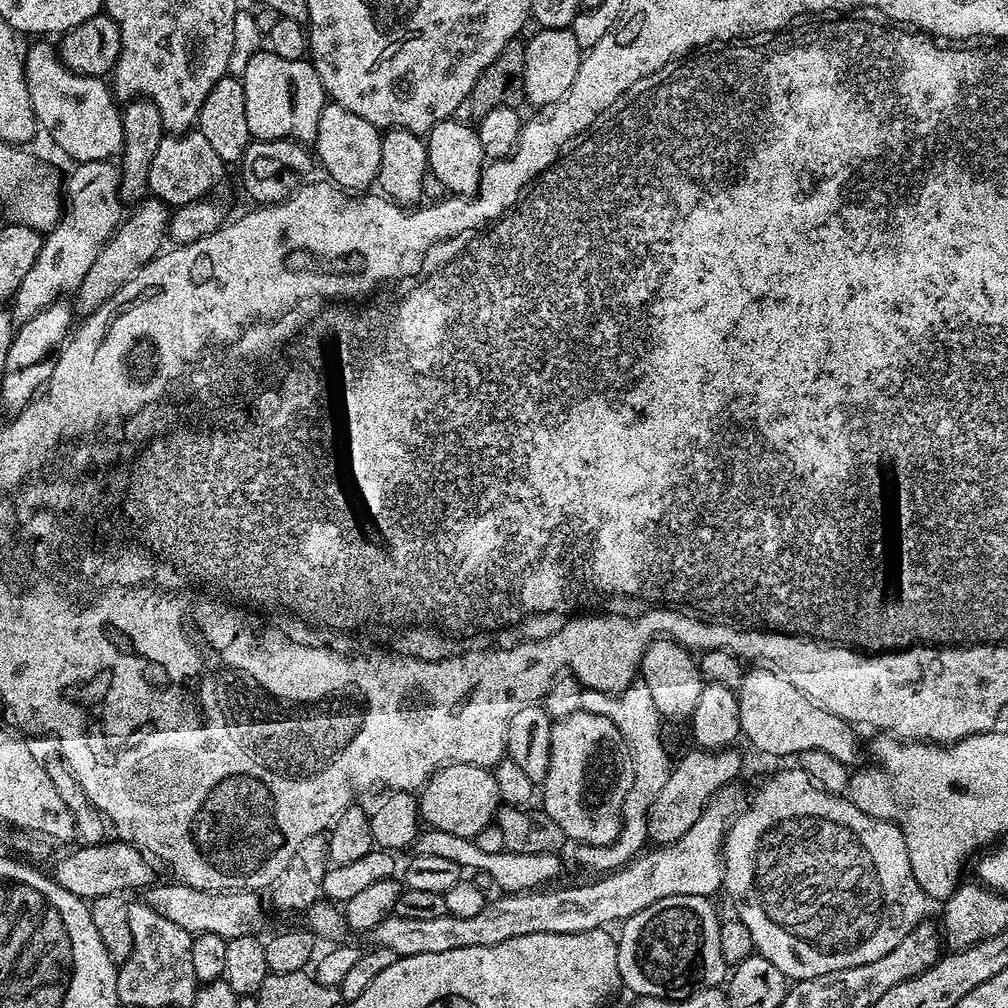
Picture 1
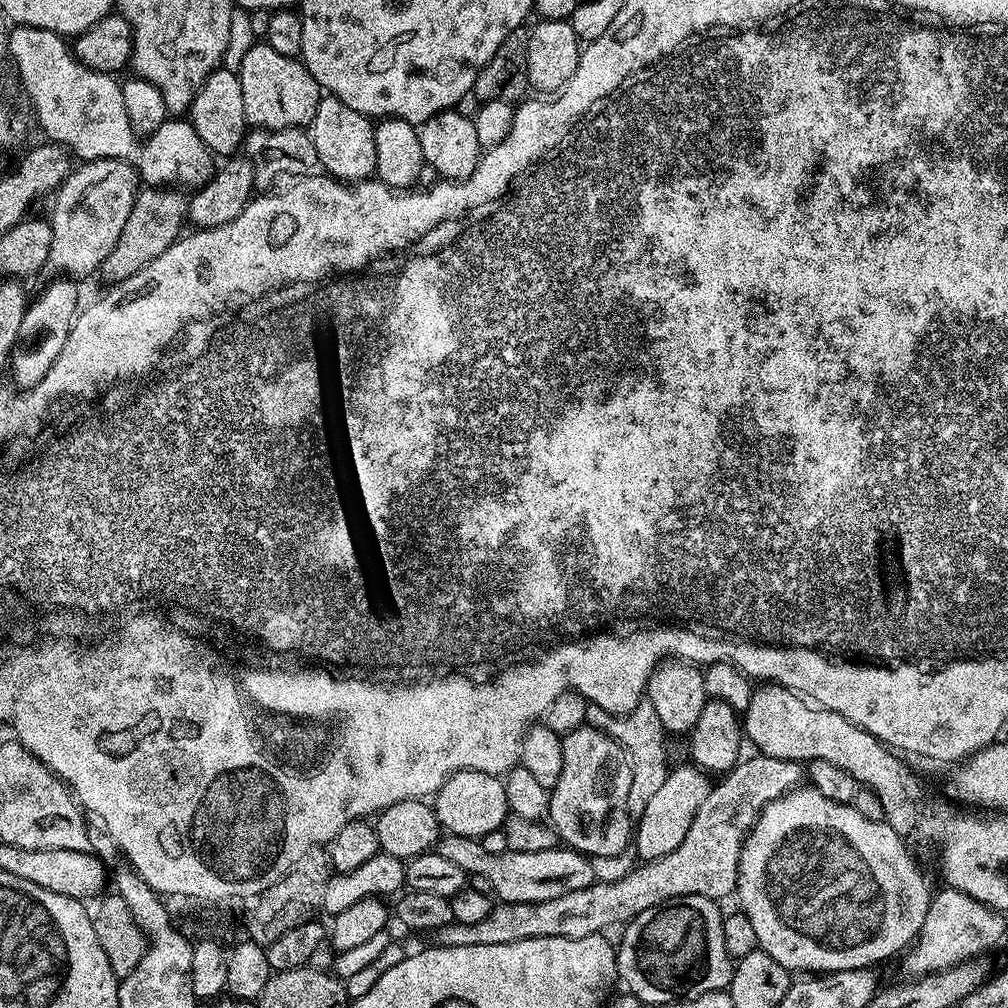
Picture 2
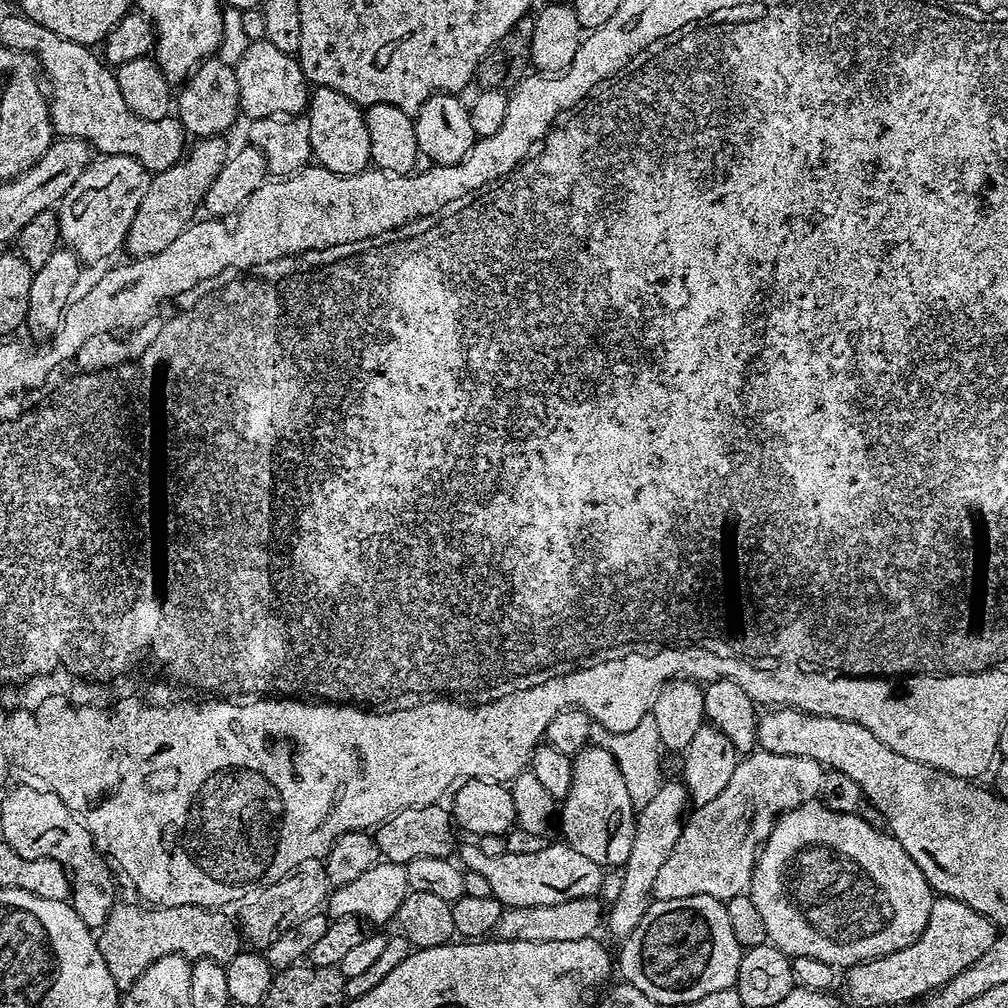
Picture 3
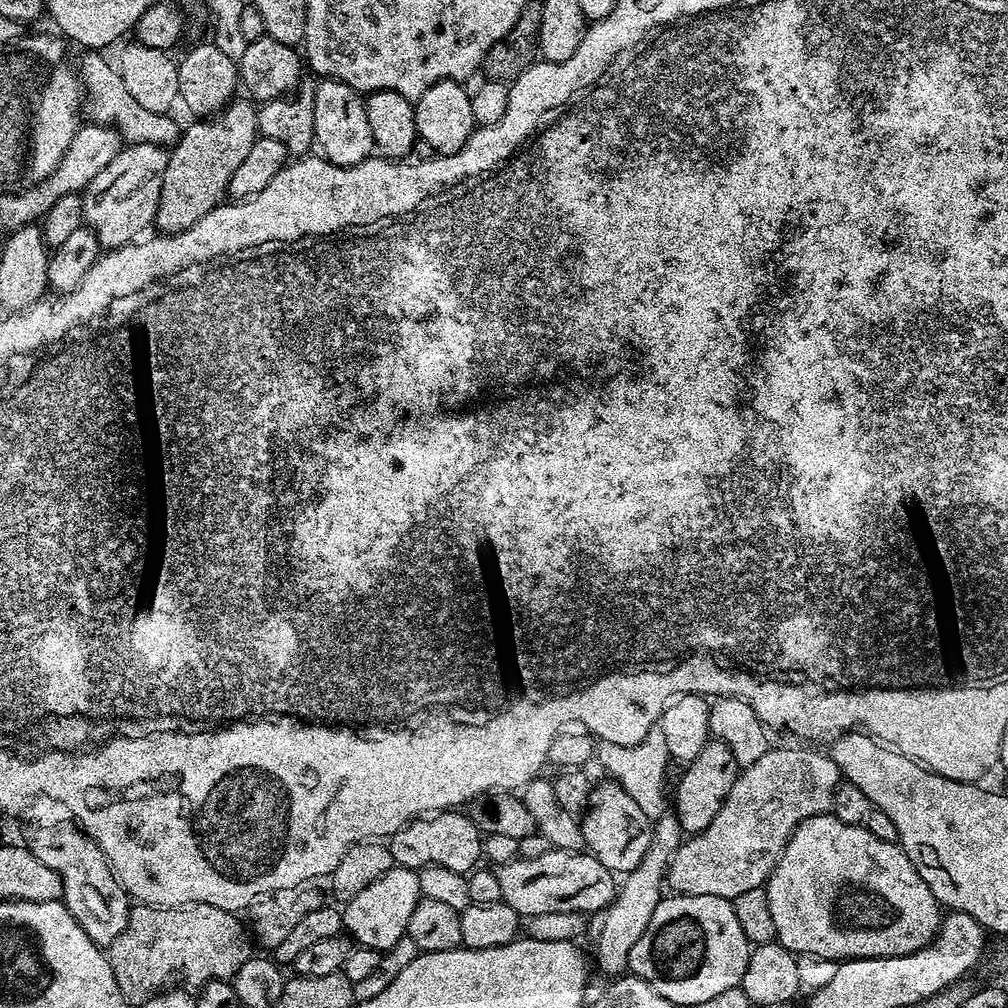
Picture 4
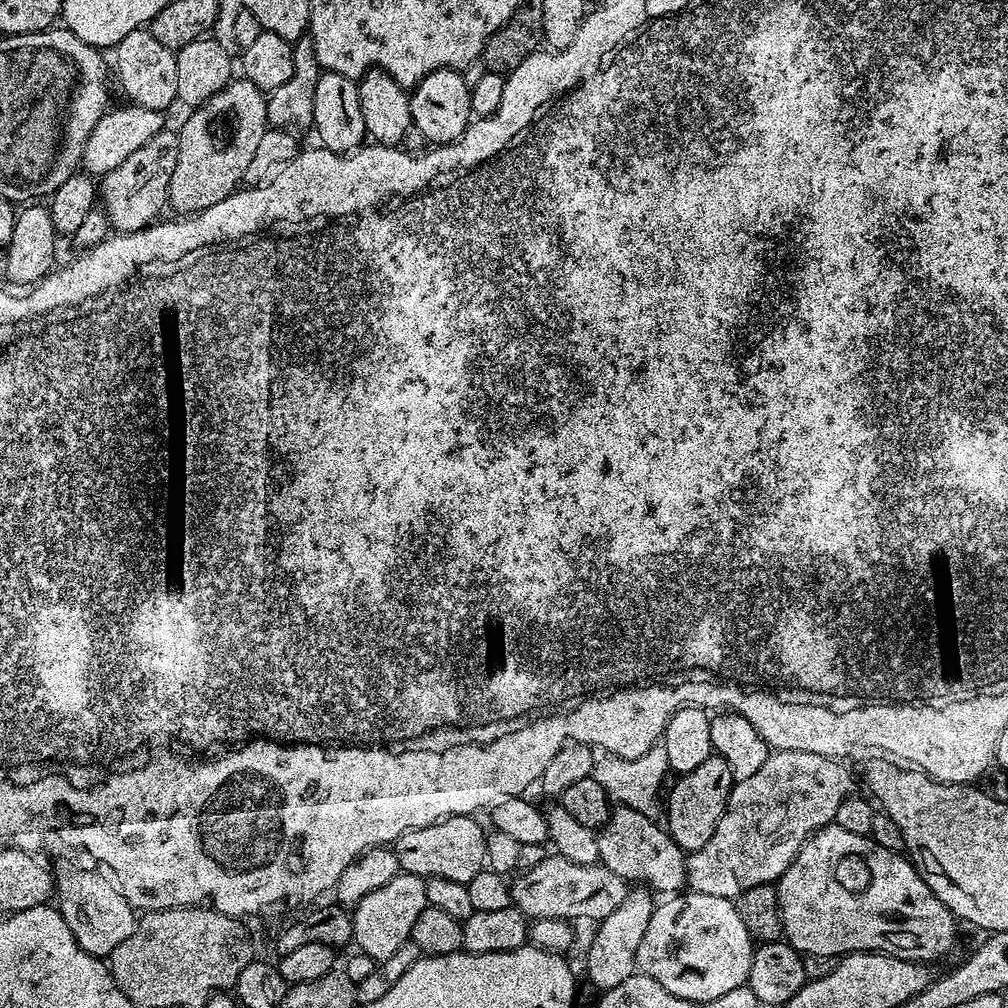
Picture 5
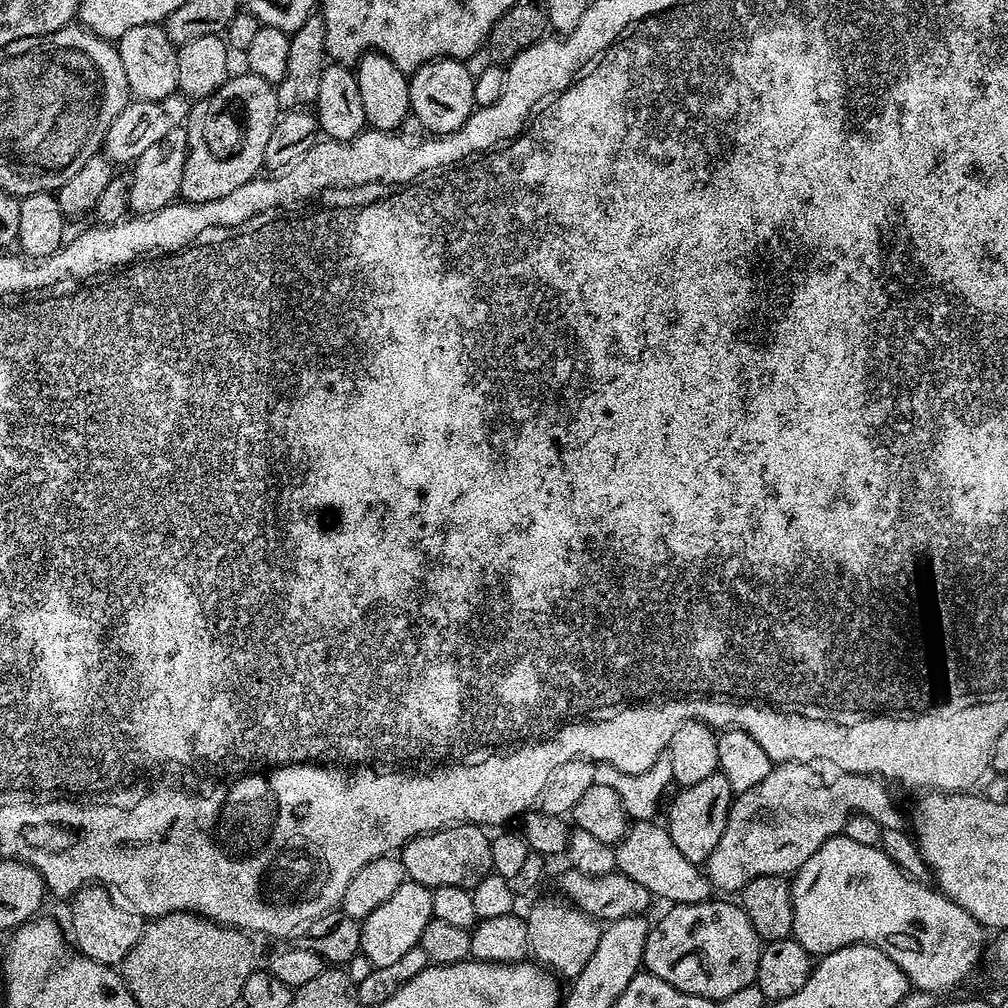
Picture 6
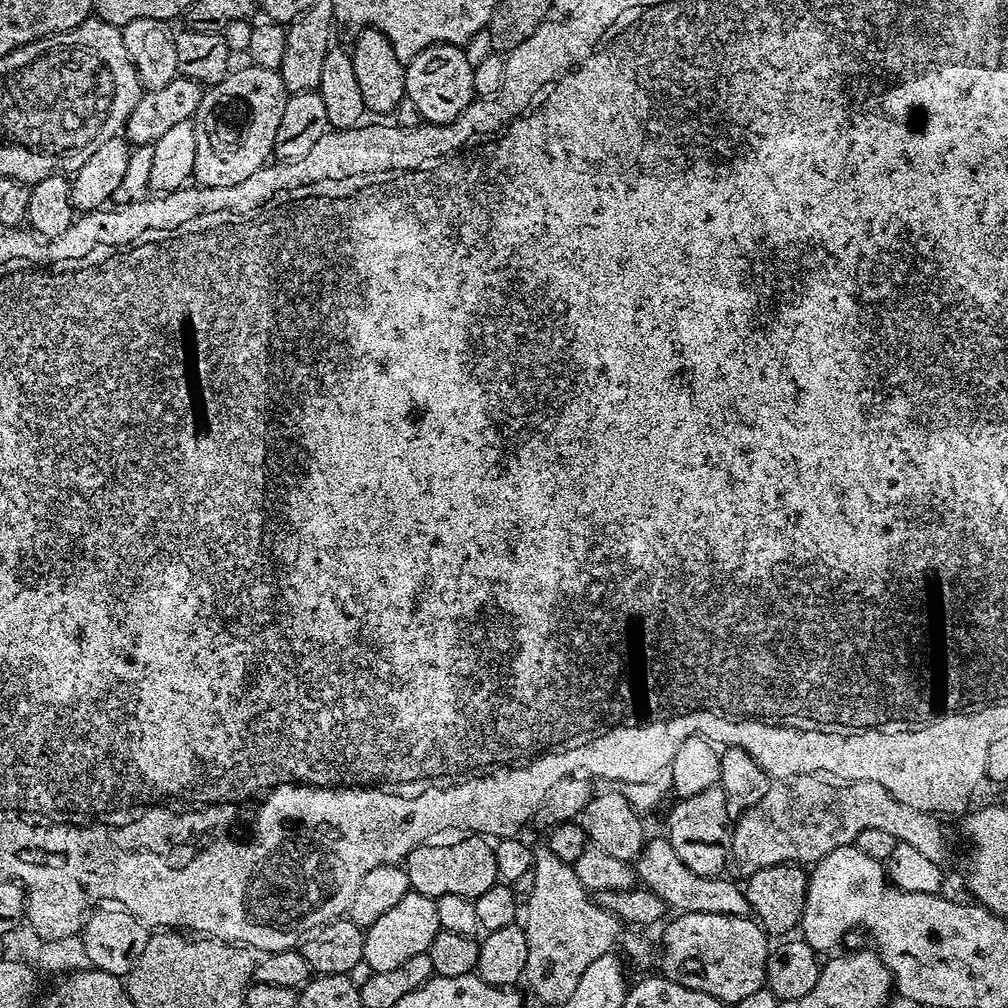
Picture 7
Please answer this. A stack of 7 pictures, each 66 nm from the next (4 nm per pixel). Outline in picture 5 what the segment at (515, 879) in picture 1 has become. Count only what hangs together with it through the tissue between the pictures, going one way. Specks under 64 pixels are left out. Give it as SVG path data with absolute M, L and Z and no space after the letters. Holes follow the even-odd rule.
M548 854L544 861L521 871L511 881L514 907L533 921L537 920L592 920L599 922L610 918L630 891L629 881L623 880L605 864L579 864L555 854Z

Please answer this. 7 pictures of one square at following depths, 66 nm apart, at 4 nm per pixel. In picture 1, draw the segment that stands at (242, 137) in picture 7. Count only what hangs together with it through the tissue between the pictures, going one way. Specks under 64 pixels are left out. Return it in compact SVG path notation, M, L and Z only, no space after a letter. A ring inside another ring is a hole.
M146 198L131 209L130 216L121 219L117 229L104 244L104 249L94 258L86 278L77 286L74 293L74 308L81 317L86 318L91 312L97 312L126 282L138 275L150 261L160 255L166 244L168 234L169 205L155 198ZM164 244L164 245L163 245ZM76 299L76 300L75 300Z

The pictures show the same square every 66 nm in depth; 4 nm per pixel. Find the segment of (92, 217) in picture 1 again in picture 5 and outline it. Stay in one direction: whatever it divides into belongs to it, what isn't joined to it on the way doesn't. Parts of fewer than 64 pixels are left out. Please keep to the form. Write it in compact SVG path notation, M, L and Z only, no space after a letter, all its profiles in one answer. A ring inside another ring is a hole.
M175 131L160 132L142 150L134 150L122 166L110 170L99 181L98 196L102 201L102 210L108 215L109 225L117 233L141 232L149 224L157 223L163 208L169 207L168 191L170 180L174 178L174 168L178 166L179 135Z

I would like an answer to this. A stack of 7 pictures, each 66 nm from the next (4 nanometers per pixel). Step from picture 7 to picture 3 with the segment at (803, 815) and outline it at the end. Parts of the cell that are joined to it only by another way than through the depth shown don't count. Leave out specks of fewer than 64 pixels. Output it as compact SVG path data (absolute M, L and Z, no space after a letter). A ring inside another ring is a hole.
M763 750L747 753L737 763L726 790L714 802L699 805L696 813L683 821L670 858L658 870L653 897L669 900L709 896L727 902L745 895L752 883L756 858L777 820L783 812L813 803L820 795L824 774L822 765L809 756L770 754Z

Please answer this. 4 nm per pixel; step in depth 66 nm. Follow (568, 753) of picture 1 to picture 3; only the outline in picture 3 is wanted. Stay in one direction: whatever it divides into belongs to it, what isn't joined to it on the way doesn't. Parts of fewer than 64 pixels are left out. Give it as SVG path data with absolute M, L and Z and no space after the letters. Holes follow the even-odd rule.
M586 746L576 753L572 762L570 790L558 808L559 828L564 834L563 843L605 870L619 869L626 858L630 858L636 812L630 790L626 790L626 778L622 778L622 770L610 750Z

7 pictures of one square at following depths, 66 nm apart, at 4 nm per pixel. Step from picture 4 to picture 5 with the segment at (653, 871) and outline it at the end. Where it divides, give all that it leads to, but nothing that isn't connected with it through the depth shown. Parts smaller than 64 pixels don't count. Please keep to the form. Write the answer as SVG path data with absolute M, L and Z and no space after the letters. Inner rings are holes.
M636 886L629 891L626 902L622 902L622 906L610 914L610 918L595 925L596 933L588 948L588 980L597 990L618 986L637 971L638 946L642 943L642 934L646 934L646 926L650 926L653 907L653 893L647 887Z

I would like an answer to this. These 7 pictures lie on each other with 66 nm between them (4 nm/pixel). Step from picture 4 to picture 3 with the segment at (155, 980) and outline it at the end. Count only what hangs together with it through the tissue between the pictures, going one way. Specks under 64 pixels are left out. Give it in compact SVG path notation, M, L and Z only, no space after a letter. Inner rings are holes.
M118 902L98 932L100 953L106 962L106 970L110 970L110 978L114 978L117 988L121 990L138 982L146 969L154 966L154 962L163 956L185 956L193 962L200 959L227 962L242 950L240 925L224 913L227 911L193 904L162 908L135 903Z

